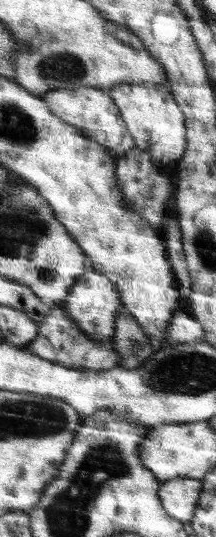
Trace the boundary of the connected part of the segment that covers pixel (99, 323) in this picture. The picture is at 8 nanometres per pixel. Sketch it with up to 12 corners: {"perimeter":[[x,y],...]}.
{"perimeter":[[88,269],[66,309],[88,340],[114,338],[123,305],[115,283]]}

